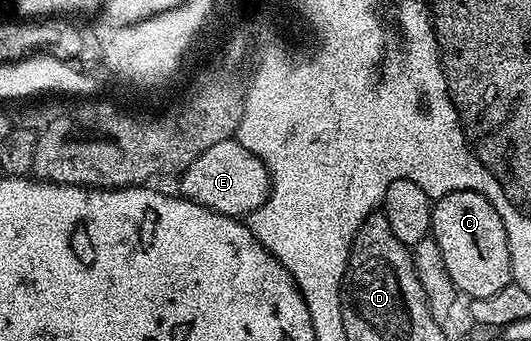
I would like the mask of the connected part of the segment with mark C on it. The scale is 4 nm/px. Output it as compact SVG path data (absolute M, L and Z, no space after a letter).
M456 190L433 202L432 238L443 252L443 264L466 299L492 296L513 282L513 265L503 220L479 192Z

